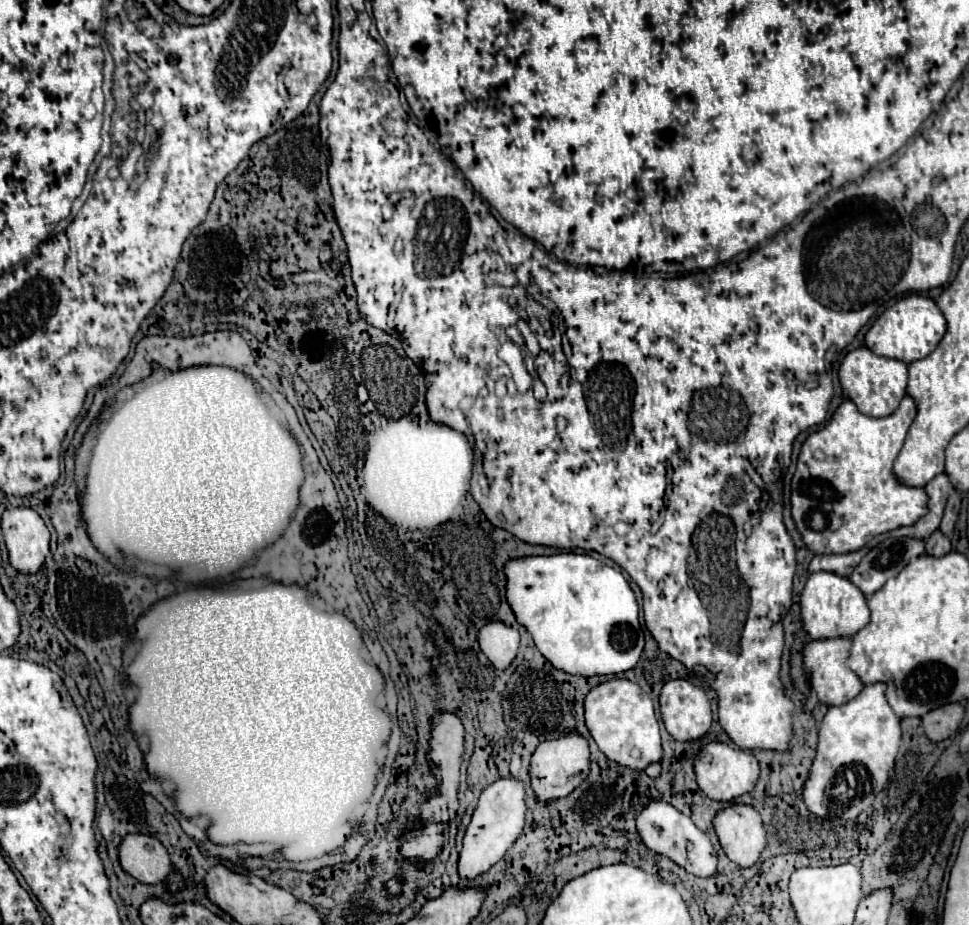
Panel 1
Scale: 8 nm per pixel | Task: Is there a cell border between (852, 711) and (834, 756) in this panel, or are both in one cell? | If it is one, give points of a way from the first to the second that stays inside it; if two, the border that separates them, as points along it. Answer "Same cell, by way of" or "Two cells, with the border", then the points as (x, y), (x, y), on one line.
Same cell, by way of (843, 729)

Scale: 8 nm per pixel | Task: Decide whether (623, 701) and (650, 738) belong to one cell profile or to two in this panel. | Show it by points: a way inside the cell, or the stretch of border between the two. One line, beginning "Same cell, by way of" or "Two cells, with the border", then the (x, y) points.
Same cell, by way of (630, 724)

